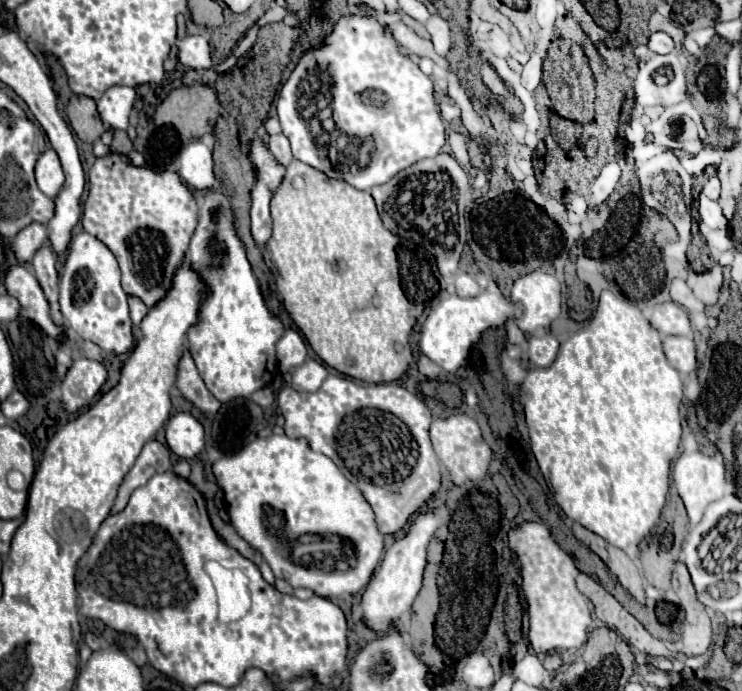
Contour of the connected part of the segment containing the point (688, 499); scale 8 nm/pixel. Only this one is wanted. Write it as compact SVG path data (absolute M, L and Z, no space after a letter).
M702 452L682 454L674 464L672 476L692 524L698 524L706 506L720 500L726 490L724 464Z

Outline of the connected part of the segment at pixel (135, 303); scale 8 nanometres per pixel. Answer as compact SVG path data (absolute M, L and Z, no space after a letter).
M128 296L128 304L130 304L130 318L132 318L134 326L138 326L140 320L142 320L142 316L146 316L148 308L146 308L144 302L142 302L140 298L136 298L136 296Z

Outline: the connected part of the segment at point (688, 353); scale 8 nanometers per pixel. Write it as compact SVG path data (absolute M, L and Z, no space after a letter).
M666 336L662 340L668 362L680 372L690 374L696 370L696 348L688 336Z

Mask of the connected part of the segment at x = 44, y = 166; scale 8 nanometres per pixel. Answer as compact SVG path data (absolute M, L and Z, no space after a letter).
M52 148L46 150L36 162L36 182L38 182L38 188L50 198L56 198L64 184L64 172L62 172L58 154Z

